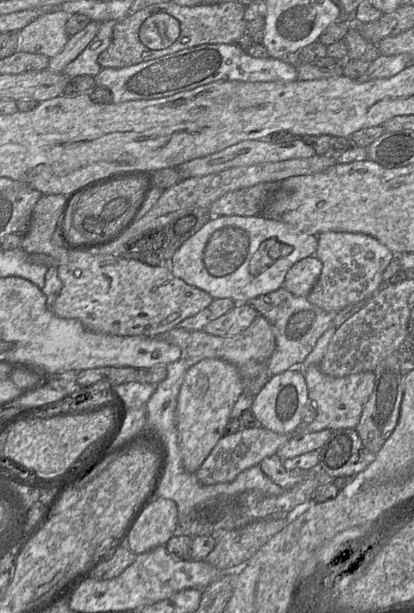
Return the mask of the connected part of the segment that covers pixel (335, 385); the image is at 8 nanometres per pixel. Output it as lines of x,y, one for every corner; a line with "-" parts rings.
311,365
303,370
303,375
308,388
309,400
315,404
317,416
311,423
302,424
295,432
356,428
360,421
363,407
373,391
374,372
365,371
336,378
322,373
319,365

